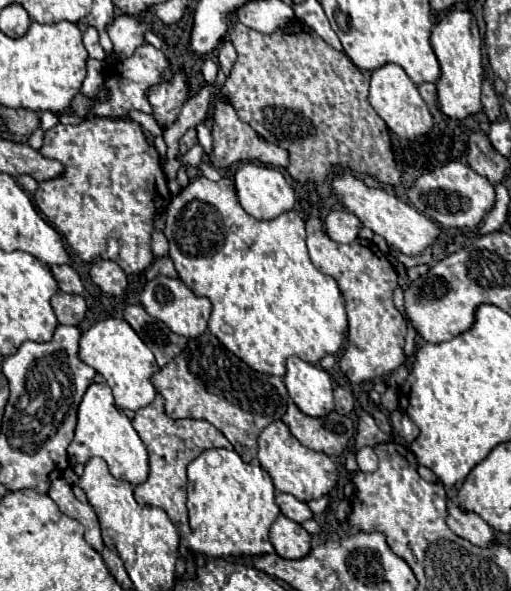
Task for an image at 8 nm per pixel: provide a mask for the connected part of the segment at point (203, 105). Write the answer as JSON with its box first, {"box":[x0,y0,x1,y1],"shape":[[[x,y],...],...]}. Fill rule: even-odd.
{"box":[163,23,401,185],"shape":[[[235,23],[229,31],[229,39],[237,49],[237,61],[229,77],[225,79],[225,83],[221,87],[207,83],[195,97],[191,97],[183,105],[177,121],[163,131],[163,137],[167,143],[167,163],[163,171],[171,181],[175,181],[177,169],[181,165],[181,159],[179,159],[181,135],[207,117],[211,99],[217,99],[217,101],[223,99],[223,101],[229,101],[235,107],[239,119],[249,123],[263,139],[277,141],[289,151],[287,171],[295,181],[303,185],[307,179],[321,183],[327,177],[327,173],[333,171],[333,167],[367,173],[387,185],[399,183],[401,165],[397,165],[393,159],[387,125],[383,125],[383,119],[375,113],[375,109],[371,109],[367,101],[367,79],[361,75],[361,71],[353,65],[353,61],[345,53],[327,45],[317,33],[309,33],[303,29],[295,31],[293,27],[279,27],[273,33],[259,33],[241,23]]]}

